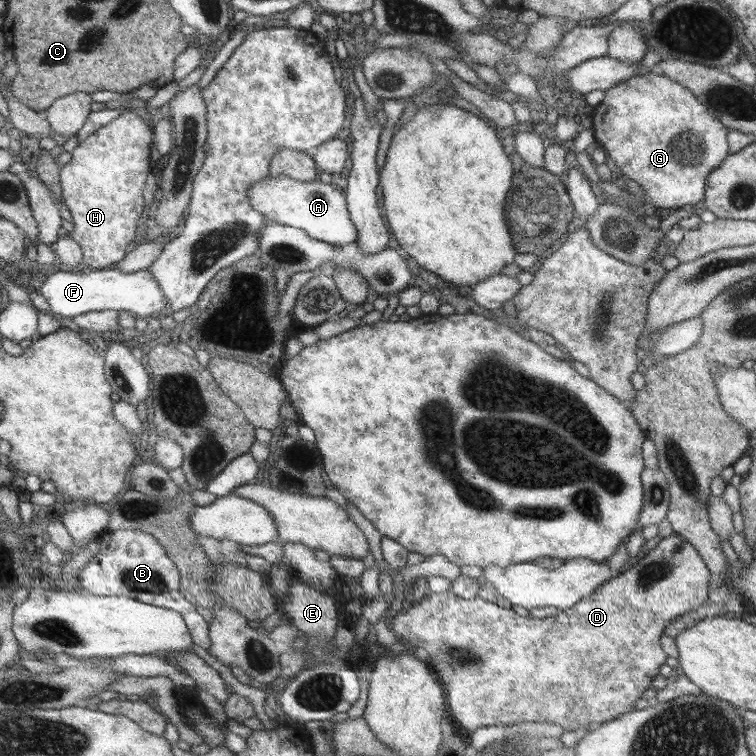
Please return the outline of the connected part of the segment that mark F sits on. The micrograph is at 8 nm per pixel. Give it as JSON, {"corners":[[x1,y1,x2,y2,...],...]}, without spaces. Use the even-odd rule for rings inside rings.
{"corners":[[115,268,79,272,58,270,46,277,40,292,45,295,51,311,65,318,103,310,125,311,134,317,145,318,162,314,169,306,161,287,147,269,132,273]]}

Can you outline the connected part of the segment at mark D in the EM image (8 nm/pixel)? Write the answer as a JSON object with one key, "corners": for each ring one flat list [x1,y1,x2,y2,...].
{"corners":[[672,534,668,537,659,537,660,540,654,541,652,544,648,545,645,549,644,555,639,555,635,560,633,560,627,567,625,567,622,571,620,571,615,578,610,578,609,580,605,581,593,594,590,594,589,597,582,598,577,604,573,605,570,609,566,611,557,611,555,615,547,617,547,618,533,618,533,617,524,617,521,616,511,609,499,607,489,596,488,593,481,593,478,596,475,596,474,599,463,599,462,597,456,596,450,590,444,591,442,593,431,593,428,592,423,598,421,598,418,602,412,601,411,599,408,600,408,603,403,606,403,608,395,614,393,614,393,618,388,620,388,626,396,636,398,640,405,640,407,644,411,646,415,646,417,648,423,648,425,652,427,652,427,659,426,661,431,661,431,666,433,666,433,673,435,677,437,677,438,681,441,683,443,687,446,689,446,701,447,707,450,708,448,711,449,720,452,724,459,726,461,730,465,730,465,732,473,732,477,730,479,726,499,726,499,724,515,724,515,722,553,722,553,724,557,724,557,726,561,726,565,732,567,730,575,730,579,736,582,733,586,732,583,728,584,726,588,726,588,728,596,725,600,725,603,722,607,722,613,720,622,714,629,712,629,709,633,706,633,702,637,701,638,698,642,697,644,694,645,688,652,684,652,680,658,675,659,669,662,665,665,665,665,653,660,645,660,638,663,634,663,630,669,623,678,623,683,619,688,619,690,616,696,616,699,613,699,607,703,604,703,601,707,600,707,587,709,585,708,580,710,578,710,571,709,568,703,563,701,556,698,554,698,551,694,549,693,546,690,545,689,542,686,542,681,536,677,534]]}

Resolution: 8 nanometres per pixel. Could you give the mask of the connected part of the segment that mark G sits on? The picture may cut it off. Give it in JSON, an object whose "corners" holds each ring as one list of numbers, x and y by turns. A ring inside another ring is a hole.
{"corners":[[656,71,629,77,607,90,601,102,591,111,594,140,629,180,637,182,645,192,649,212,665,214,683,204,699,202,706,190,706,178,727,156,727,129,710,111,679,83]]}

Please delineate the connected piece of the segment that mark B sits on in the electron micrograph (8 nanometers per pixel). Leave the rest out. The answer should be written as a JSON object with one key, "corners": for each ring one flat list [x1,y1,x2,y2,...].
{"corners":[[117,529,101,533,95,541,99,543,98,553,79,573,78,582,81,582,82,590,99,596,125,596,151,606,173,610,182,615,195,646,209,649,209,626,195,611,195,605,181,593,181,574,173,560,167,558,166,551,159,546,153,534,141,530]]}

